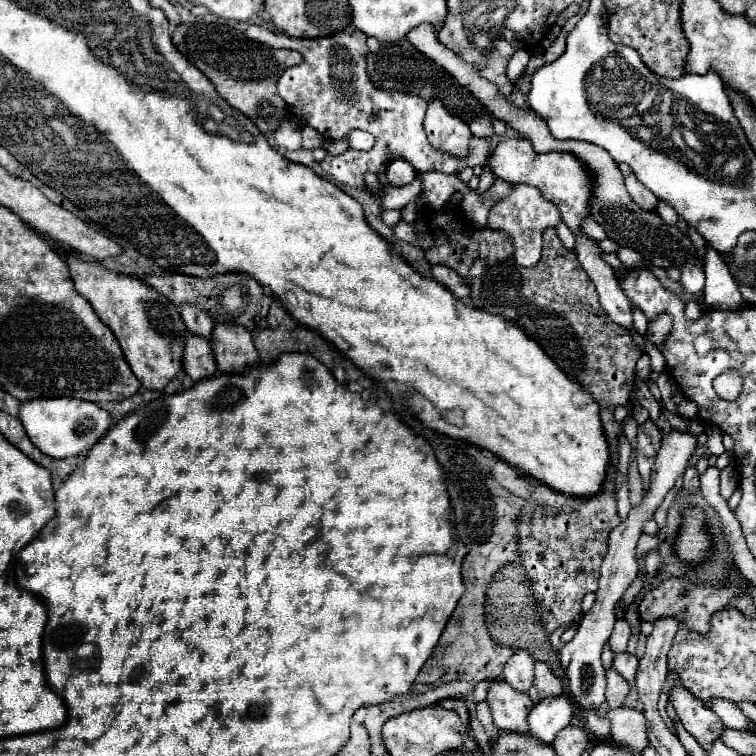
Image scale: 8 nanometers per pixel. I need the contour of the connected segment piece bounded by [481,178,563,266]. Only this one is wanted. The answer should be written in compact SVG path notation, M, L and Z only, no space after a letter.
M497 178L495 184L481 194L481 198L495 202L491 208L487 226L491 230L503 230L511 236L517 264L535 266L541 258L541 252L543 252L543 232L547 228L555 228L559 222L563 222L561 212L557 210L557 204L549 202L547 198L541 198L537 188L531 188L525 184L511 186L507 182L503 182L501 178Z

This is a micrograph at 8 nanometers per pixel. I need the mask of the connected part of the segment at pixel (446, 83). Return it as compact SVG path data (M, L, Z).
M409 40L397 42L397 44L389 44L383 46L377 54L367 54L367 74L371 78L371 82L377 88L383 90L393 90L393 92L403 92L403 94L417 94L423 100L431 102L431 100L441 100L443 106L457 118L461 118L463 122L471 122L473 118L485 114L489 120L495 120L489 112L485 112L485 106L481 106L481 102L469 94L469 90L459 88L457 80L447 72L441 70L441 66L433 64L433 60L425 58L425 54L421 54Z

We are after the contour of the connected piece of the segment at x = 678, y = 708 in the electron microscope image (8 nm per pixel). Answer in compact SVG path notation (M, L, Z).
M677 684L669 690L669 700L685 730L697 738L703 750L709 750L709 746L719 738L723 730L719 716L711 708L707 708L695 694L689 694L683 684Z

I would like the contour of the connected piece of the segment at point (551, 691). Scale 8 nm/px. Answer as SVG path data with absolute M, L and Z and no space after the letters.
M535 662L535 688L539 690L541 698L559 696L563 692L563 684L559 684L559 678L547 668L545 662Z

